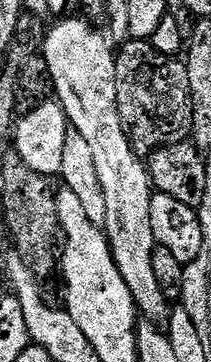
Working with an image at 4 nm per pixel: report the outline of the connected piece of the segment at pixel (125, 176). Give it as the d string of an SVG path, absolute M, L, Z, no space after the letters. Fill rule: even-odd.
M62 20L46 36L40 48L41 55L48 62L48 70L52 81L52 92L57 103L66 111L69 127L85 138L92 149L96 162L96 174L100 178L100 186L104 186L104 210L106 223L104 231L106 239L110 241L110 253L114 256L116 266L128 282L128 290L134 299L134 306L147 321L162 322L169 317L172 308L164 298L159 284L156 282L156 273L152 270L152 250L156 246L152 234L152 218L150 217L150 198L152 185L147 165L143 163L137 152L131 148L126 131L122 129L122 119L118 113L116 102L116 52L111 41L102 36L86 20Z

